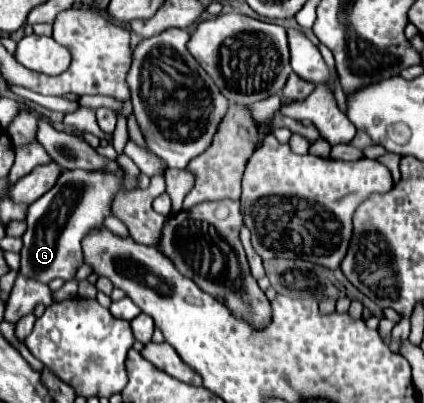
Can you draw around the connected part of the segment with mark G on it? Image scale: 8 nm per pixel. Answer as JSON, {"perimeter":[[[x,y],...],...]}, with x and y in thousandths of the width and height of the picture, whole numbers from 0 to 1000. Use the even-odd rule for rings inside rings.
{"perimeter":[[[144,422],[130,462],[64,521],[64,576],[50,591],[50,675],[101,705],[125,690],[172,695],[182,665],[200,650],[191,596],[210,576],[248,566],[248,541],[267,536],[262,506],[285,467],[290,447],[252,422]]]}

